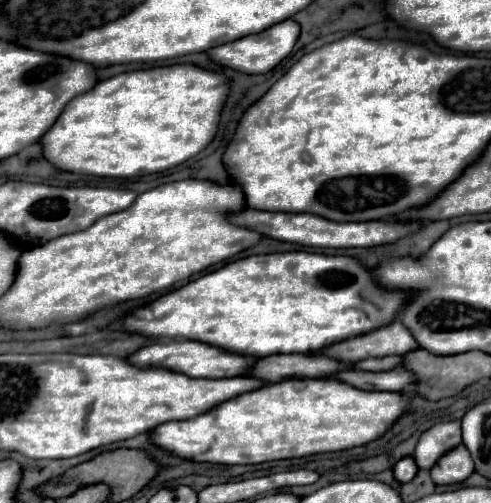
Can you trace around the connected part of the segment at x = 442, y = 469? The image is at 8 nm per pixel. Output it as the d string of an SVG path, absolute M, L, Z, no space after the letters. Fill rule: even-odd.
M458 445L436 461L436 465L430 469L430 475L434 483L450 485L450 483L462 483L472 471L474 463L470 459L470 453L466 451L464 445Z

